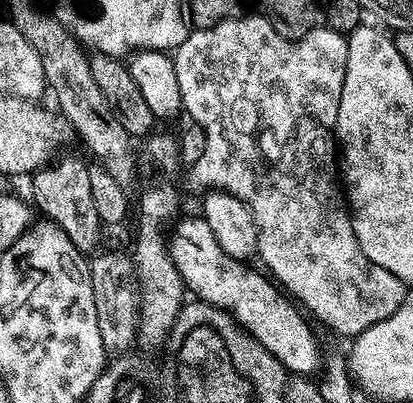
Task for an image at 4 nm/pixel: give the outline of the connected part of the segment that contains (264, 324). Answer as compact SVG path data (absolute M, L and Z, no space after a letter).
M201 217L187 219L174 228L169 239L173 265L177 265L177 273L183 279L184 288L191 291L196 300L231 312L231 316L245 328L250 335L257 337L281 365L292 376L314 376L319 367L319 343L311 332L311 327L291 307L279 303L279 299L263 283L258 283L251 275L242 275L239 271L231 271L233 260L217 245L217 237L213 237L213 229Z

